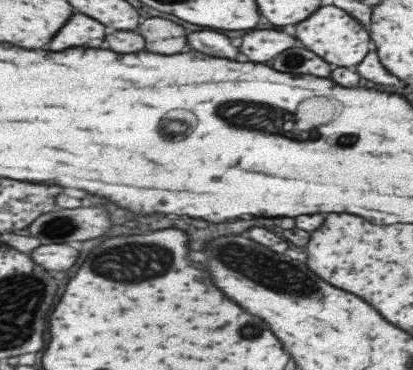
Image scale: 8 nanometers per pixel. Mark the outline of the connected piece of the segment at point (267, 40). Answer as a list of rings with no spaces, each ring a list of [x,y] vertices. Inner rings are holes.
[[[254,31],[250,35],[244,37],[244,45],[240,47],[244,55],[248,55],[250,61],[256,63],[266,63],[270,59],[274,59],[280,51],[292,49],[296,45],[302,45],[296,37],[282,33],[282,31]]]

